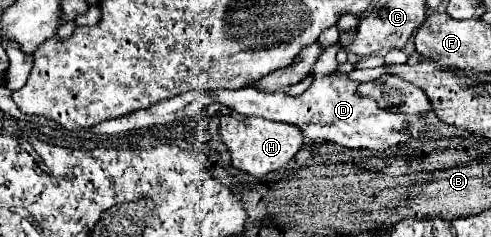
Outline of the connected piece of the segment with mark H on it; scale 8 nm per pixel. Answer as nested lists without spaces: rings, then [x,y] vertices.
[[[220,115],[220,137],[226,149],[230,151],[230,165],[244,173],[250,173],[256,179],[282,169],[302,147],[302,131],[288,123],[274,123],[262,117],[242,117]]]

